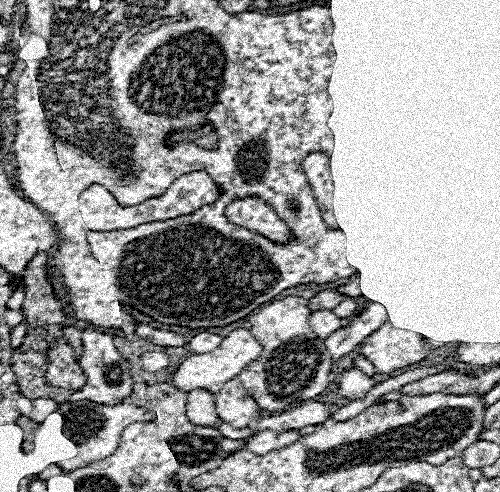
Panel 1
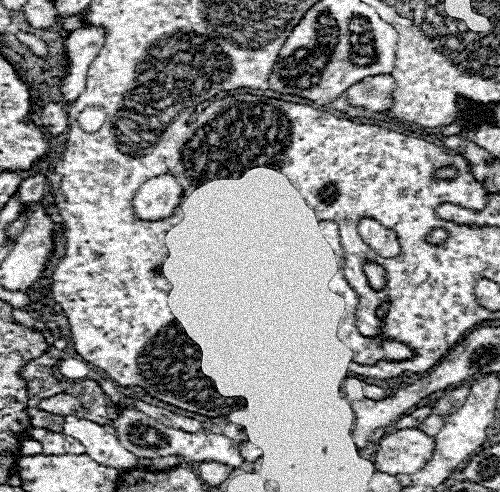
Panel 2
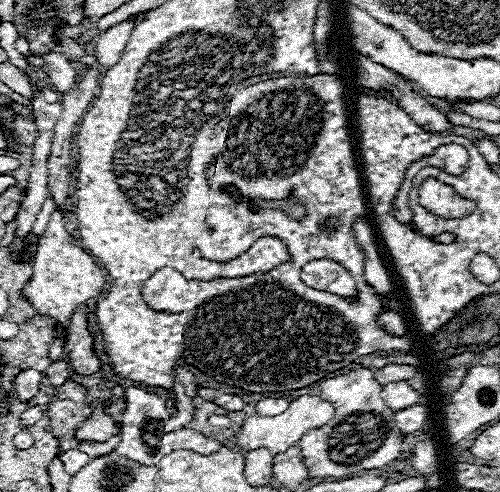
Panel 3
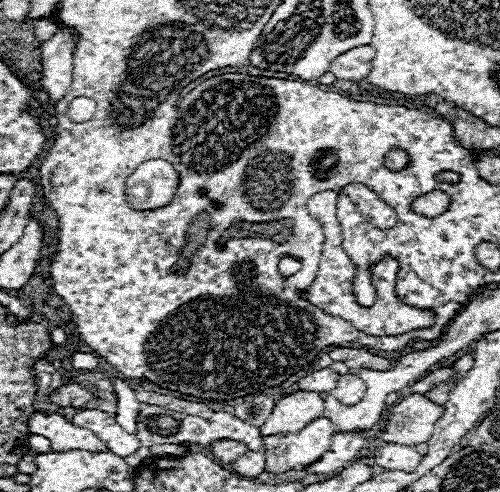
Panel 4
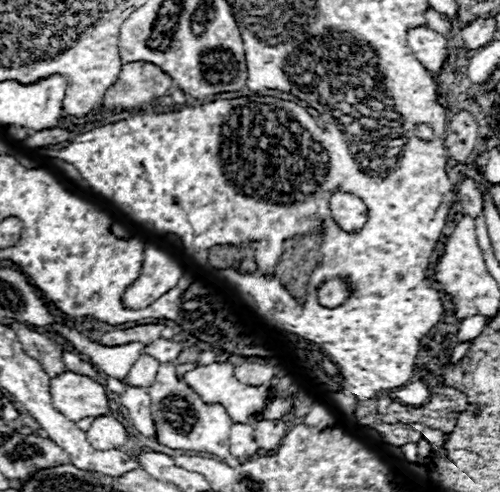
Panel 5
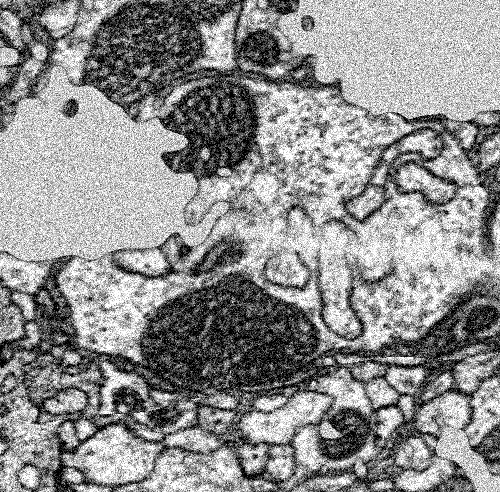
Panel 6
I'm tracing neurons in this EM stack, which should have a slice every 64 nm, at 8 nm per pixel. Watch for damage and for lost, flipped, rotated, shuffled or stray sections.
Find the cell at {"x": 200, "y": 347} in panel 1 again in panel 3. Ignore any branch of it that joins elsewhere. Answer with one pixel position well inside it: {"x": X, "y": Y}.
{"x": 272, "y": 407}

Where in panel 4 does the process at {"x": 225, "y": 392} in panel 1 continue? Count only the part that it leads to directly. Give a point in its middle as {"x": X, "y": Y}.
{"x": 252, "y": 464}

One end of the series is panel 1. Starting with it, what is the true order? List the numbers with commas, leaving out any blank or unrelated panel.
1, 3, 6, 5, 2, 4

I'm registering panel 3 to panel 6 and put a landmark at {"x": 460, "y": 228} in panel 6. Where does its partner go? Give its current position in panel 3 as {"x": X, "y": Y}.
{"x": 483, "y": 239}

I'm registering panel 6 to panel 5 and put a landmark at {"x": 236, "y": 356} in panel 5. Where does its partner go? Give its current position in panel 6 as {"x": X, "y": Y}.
{"x": 293, "y": 387}

